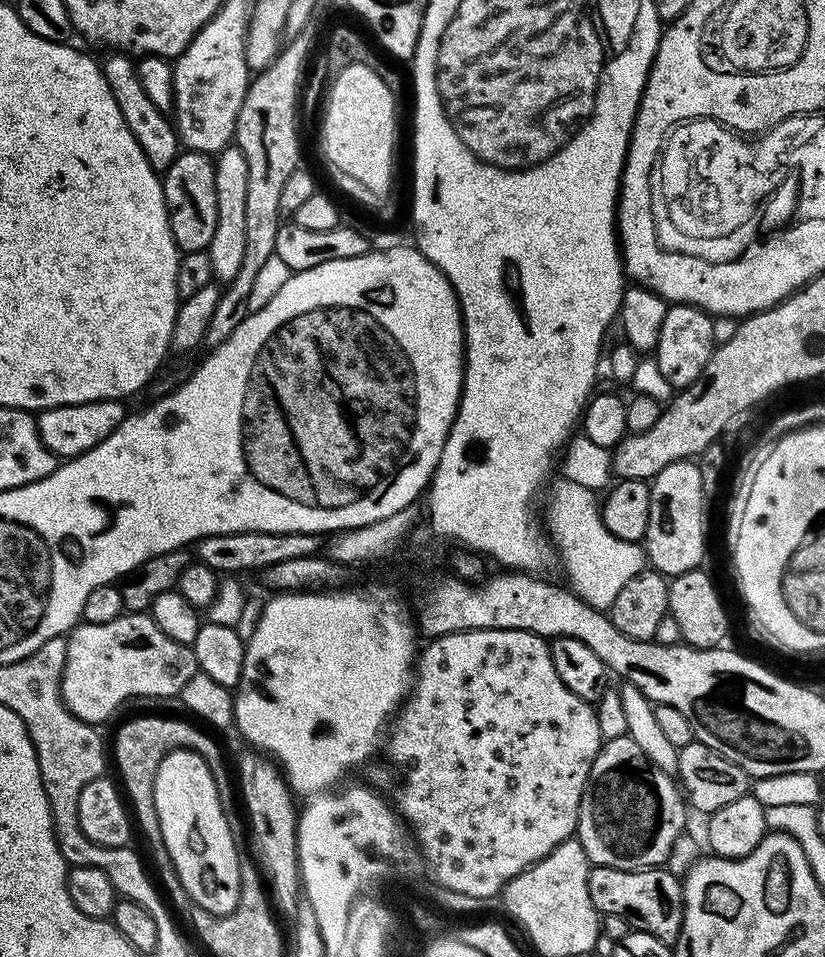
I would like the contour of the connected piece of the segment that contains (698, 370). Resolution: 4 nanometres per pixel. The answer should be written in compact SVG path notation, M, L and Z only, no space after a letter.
M672 304L666 308L654 356L661 378L672 390L689 388L706 370L706 362L710 362L714 345L718 340L718 333L714 330L712 322L713 317L709 313L695 308L692 304Z

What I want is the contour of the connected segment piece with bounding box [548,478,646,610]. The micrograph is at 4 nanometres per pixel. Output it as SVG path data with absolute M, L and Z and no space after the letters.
M563 478L557 480L556 485L554 485L555 483L551 485L552 493L548 496L548 528L552 531L550 540L558 553L558 560L560 556L560 564L564 567L565 574L568 575L569 582L567 581L567 583L570 585L571 591L586 601L590 607L601 610L611 609L614 598L618 598L618 590L622 590L622 586L626 586L626 582L630 582L630 578L645 571L646 553L639 543L614 538L614 534L610 534L610 530L606 530L600 517L598 496L593 489L578 486Z

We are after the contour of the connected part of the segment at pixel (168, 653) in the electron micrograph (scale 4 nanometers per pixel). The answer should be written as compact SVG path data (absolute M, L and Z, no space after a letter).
M125 614L114 618L114 622L101 624L81 622L67 633L66 639L66 666L62 670L60 693L64 696L65 706L80 720L93 726L100 726L103 720L110 719L120 704L135 696L175 697L198 670L191 647L174 642L174 638L166 638L148 614Z

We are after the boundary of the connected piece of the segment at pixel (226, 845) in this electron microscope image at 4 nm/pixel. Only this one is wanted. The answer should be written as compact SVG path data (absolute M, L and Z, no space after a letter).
M180 748L176 752L166 754L166 758L162 758L162 762L158 766L158 774L154 778L154 802L158 810L158 822L160 823L158 835L164 839L164 848L168 851L168 856L172 859L172 864L176 867L176 876L180 879L180 884L184 887L184 892L197 904L201 913L210 916L228 916L238 906L238 898L240 897L240 862L242 853L236 849L236 840L232 837L233 825L226 818L224 807L220 801L220 791L214 782L214 778L210 774L210 766L206 766L206 762L197 752L191 752L185 748Z

